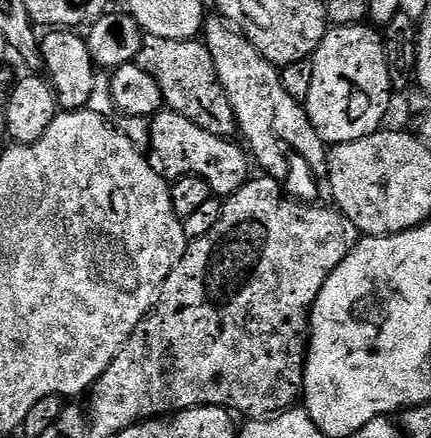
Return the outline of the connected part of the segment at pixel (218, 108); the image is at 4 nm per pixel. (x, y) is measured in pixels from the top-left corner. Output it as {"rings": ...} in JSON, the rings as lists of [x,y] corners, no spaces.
{"rings":[[[146,36],[136,61],[140,70],[152,74],[162,91],[162,99],[169,111],[180,114],[196,126],[208,130],[208,134],[233,137],[239,131],[238,119],[234,117],[232,102],[220,86],[216,70],[212,66],[212,54],[208,54],[201,39],[173,40]]]}

